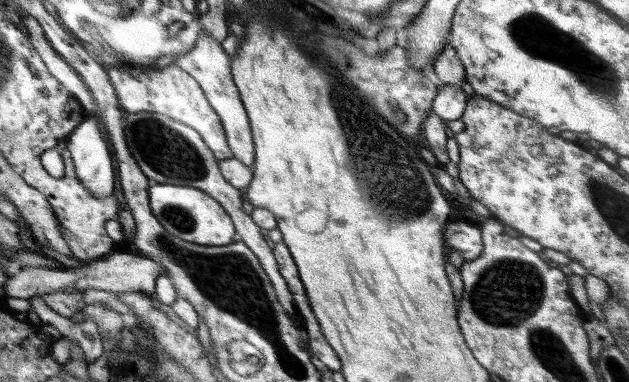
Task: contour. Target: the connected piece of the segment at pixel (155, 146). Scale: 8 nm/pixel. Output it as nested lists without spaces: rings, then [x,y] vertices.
[[[139,111],[138,113],[131,114],[127,113],[125,118],[123,118],[123,125],[127,147],[129,148],[133,159],[137,162],[139,169],[141,169],[141,171],[149,179],[155,179],[157,183],[169,183],[169,185],[171,185],[171,183],[177,183],[179,185],[196,187],[197,189],[204,191],[204,193],[208,193],[211,197],[213,197],[213,199],[216,199],[221,204],[221,207],[223,207],[223,209],[227,212],[227,215],[229,215],[232,219],[237,235],[239,235],[239,239],[241,239],[251,252],[253,252],[255,258],[259,260],[263,271],[265,271],[265,273],[269,276],[280,306],[285,310],[285,313],[291,315],[291,320],[293,320],[293,322],[297,325],[300,333],[300,328],[304,328],[303,321],[301,319],[301,315],[299,315],[298,307],[294,302],[292,293],[289,291],[287,282],[279,273],[277,262],[272,253],[272,245],[263,238],[264,235],[259,232],[260,227],[252,220],[252,217],[243,212],[241,208],[241,190],[233,187],[233,185],[231,185],[222,176],[216,157],[213,155],[211,149],[207,147],[207,144],[201,139],[199,133],[197,133],[197,131],[195,131],[192,127],[180,123],[179,121],[175,121],[175,119],[167,117],[167,115],[163,115],[161,113],[150,113],[149,111]]]

